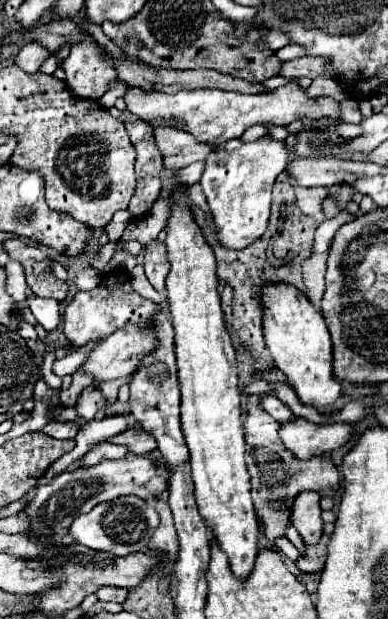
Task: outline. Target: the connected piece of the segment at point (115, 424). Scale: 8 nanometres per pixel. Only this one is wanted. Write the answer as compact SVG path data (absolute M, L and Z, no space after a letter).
M122 415L104 417L104 419L100 419L100 421L96 421L96 419L88 421L86 425L82 425L82 427L78 429L80 443L78 443L78 435L76 435L76 447L74 447L70 453L66 453L66 457L62 457L62 461L56 461L56 463L54 463L54 469L50 469L50 473L46 473L46 477L42 477L42 481L38 481L38 485L50 483L56 475L60 475L62 471L66 471L74 461L82 459L82 455L84 455L90 447L98 445L100 441L106 441L106 439L112 437L112 435L118 435L120 431L126 431L126 429L128 429L128 421L126 421L126 417L122 417Z

